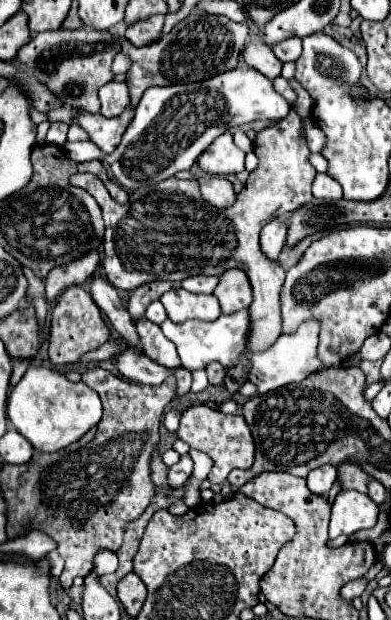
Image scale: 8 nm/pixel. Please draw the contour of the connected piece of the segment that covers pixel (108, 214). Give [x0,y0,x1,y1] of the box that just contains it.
[69,111,317,395]

